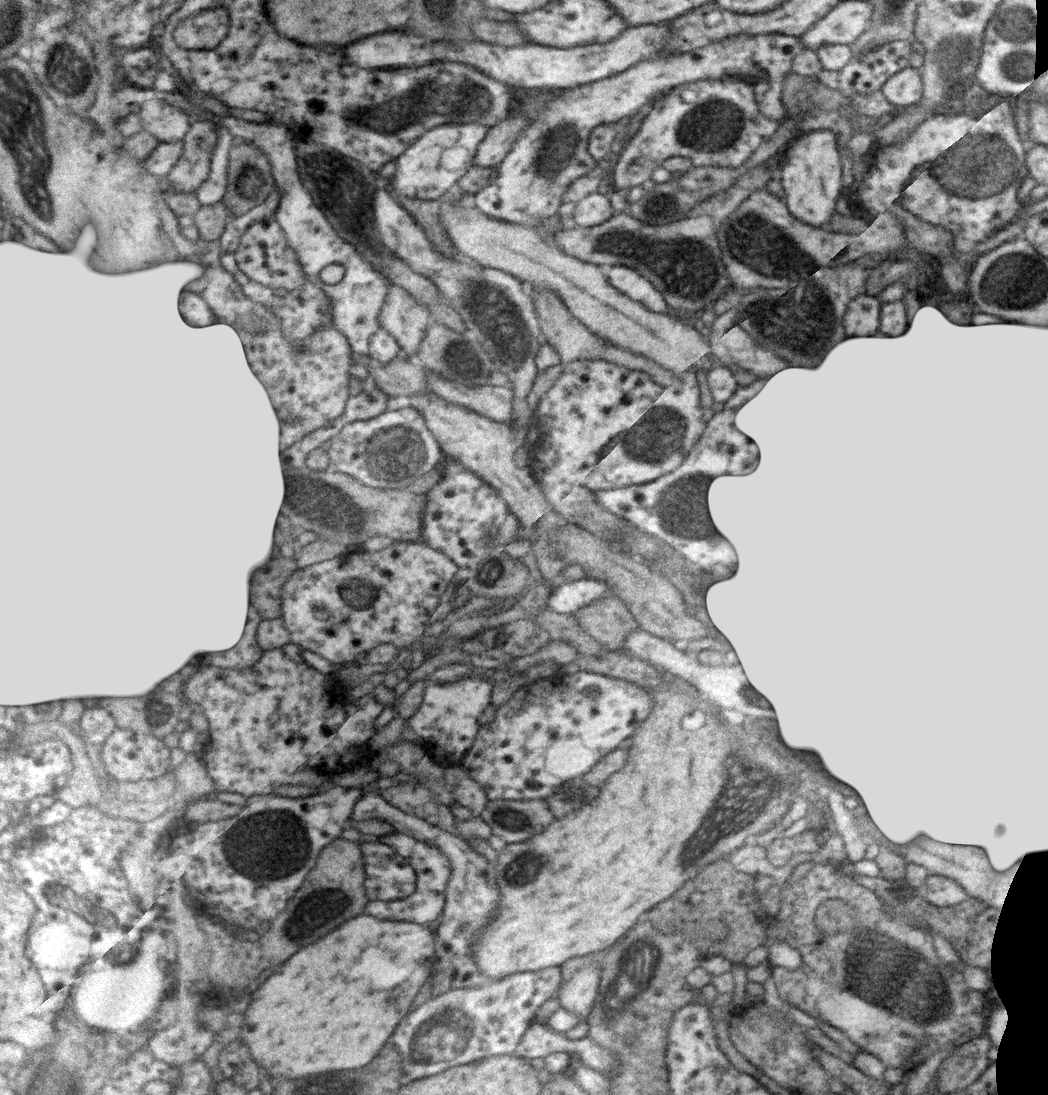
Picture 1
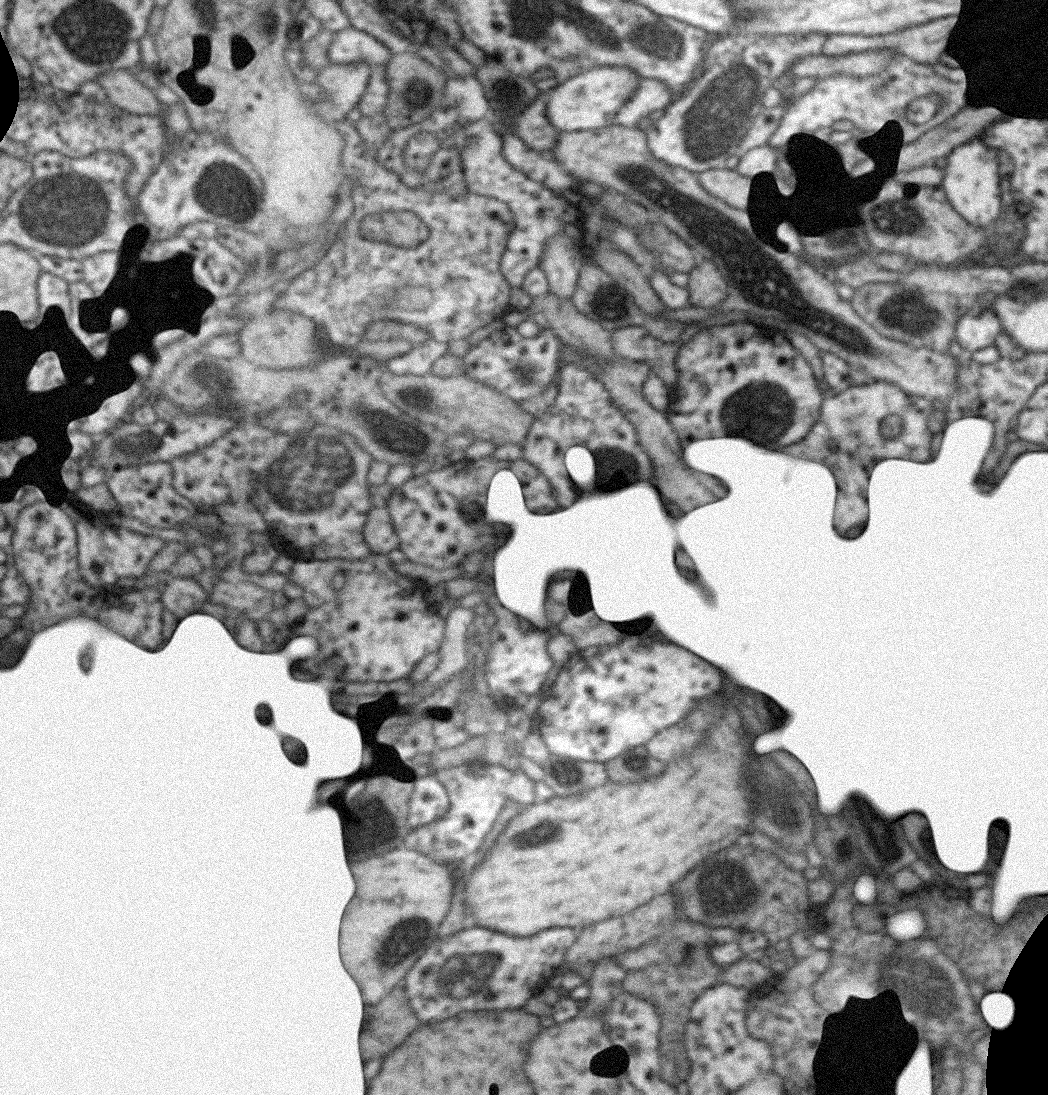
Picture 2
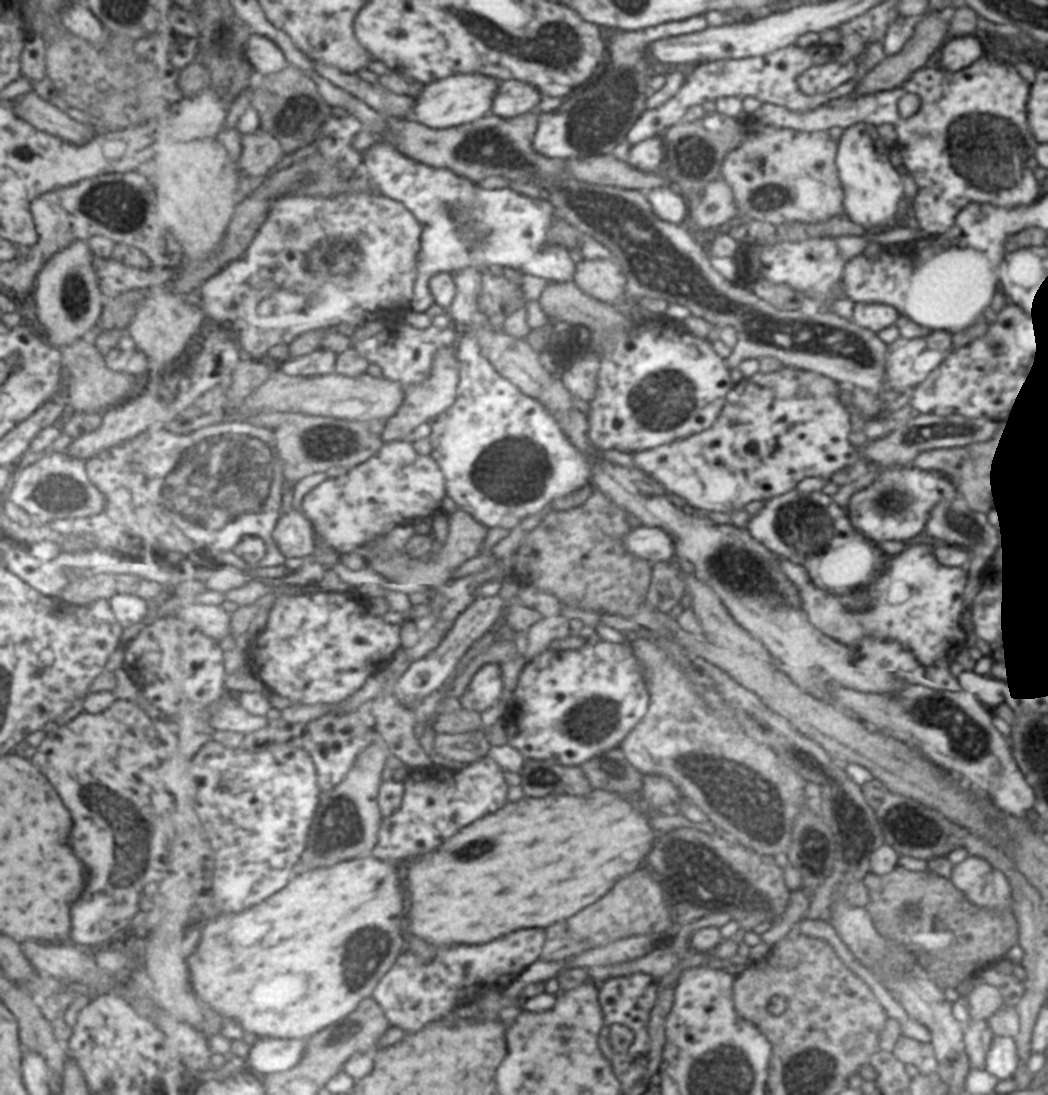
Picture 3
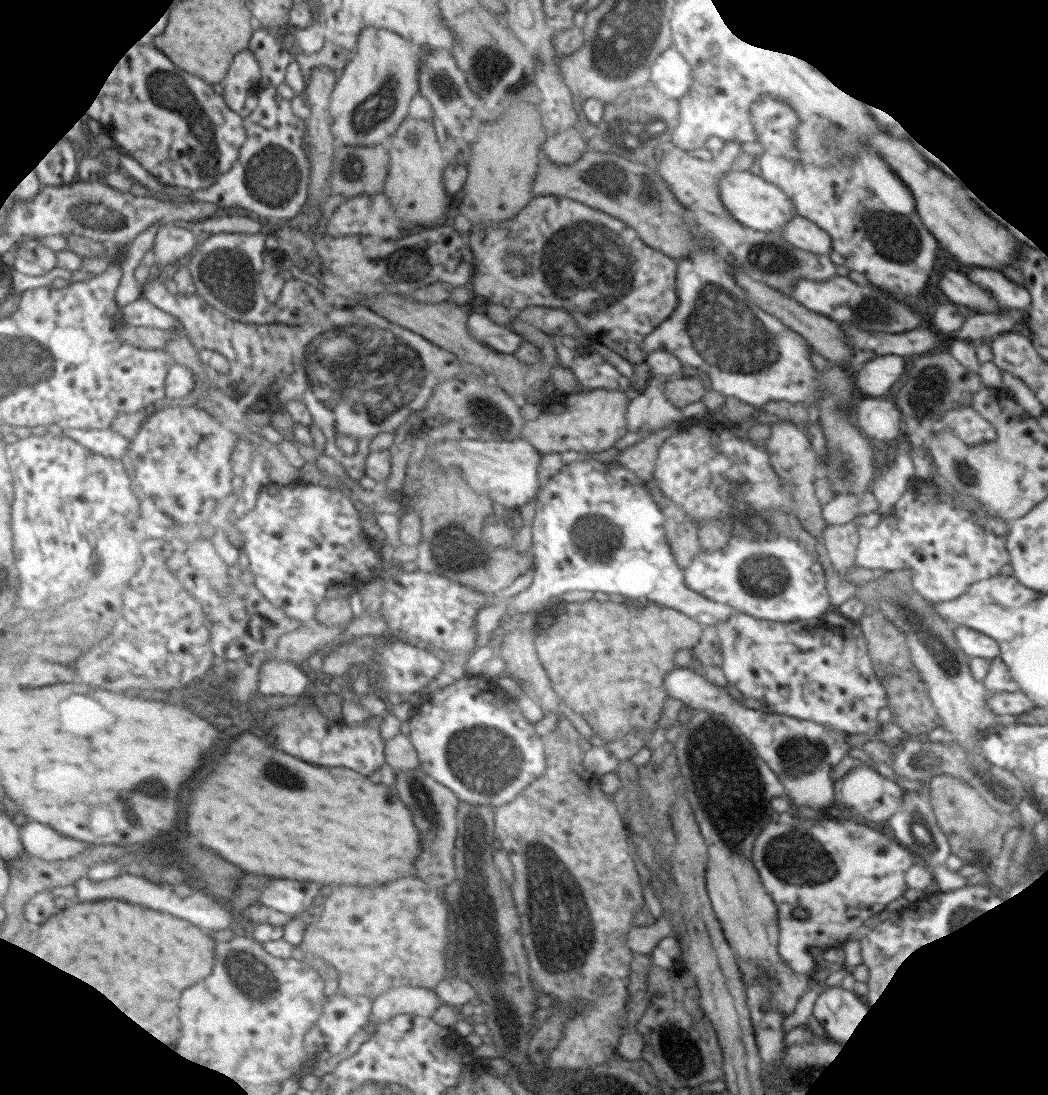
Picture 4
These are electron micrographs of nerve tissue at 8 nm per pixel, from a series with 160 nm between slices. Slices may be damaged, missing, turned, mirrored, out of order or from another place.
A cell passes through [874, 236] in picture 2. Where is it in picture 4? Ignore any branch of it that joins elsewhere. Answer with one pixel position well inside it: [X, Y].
[1022, 468]

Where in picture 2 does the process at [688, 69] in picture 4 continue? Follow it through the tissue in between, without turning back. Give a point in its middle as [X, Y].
[350, 46]

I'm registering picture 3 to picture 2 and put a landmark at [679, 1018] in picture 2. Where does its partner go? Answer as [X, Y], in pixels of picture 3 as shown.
[653, 1012]

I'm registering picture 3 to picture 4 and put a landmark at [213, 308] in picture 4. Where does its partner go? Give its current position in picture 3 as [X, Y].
[66, 521]

